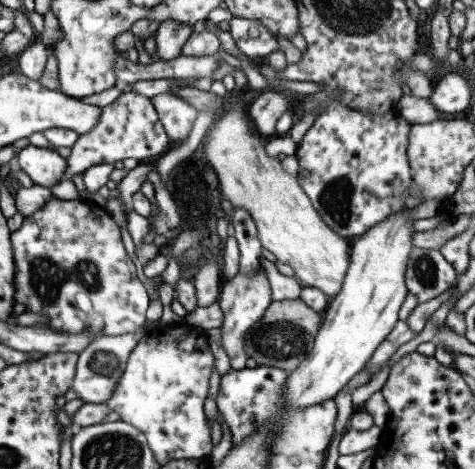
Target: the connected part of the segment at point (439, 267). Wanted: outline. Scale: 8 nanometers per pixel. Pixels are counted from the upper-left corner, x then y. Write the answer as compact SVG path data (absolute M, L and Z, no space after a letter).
M412 247L404 272L404 281L406 290L416 298L417 303L437 298L449 290L451 284L455 282L455 276L457 276L455 270L443 259L438 250Z

